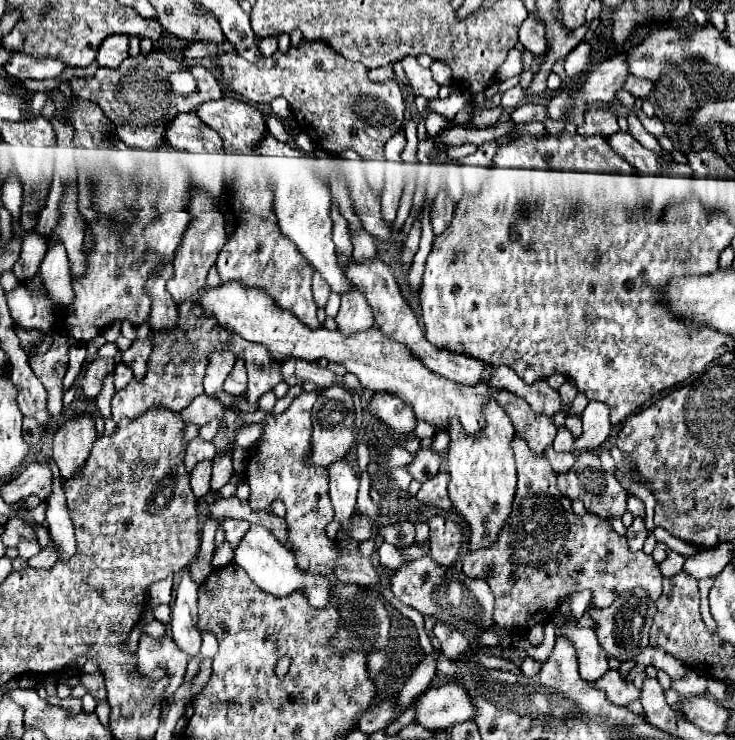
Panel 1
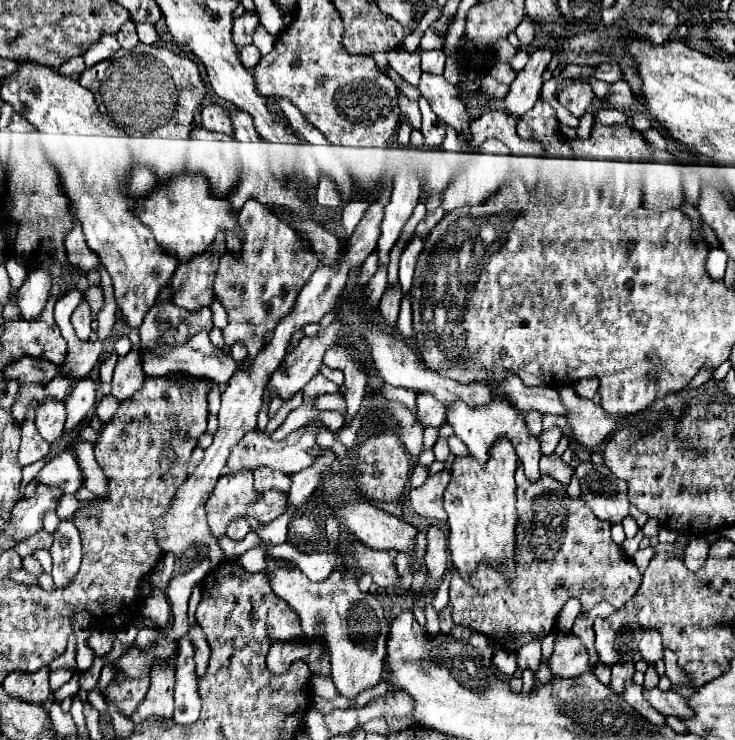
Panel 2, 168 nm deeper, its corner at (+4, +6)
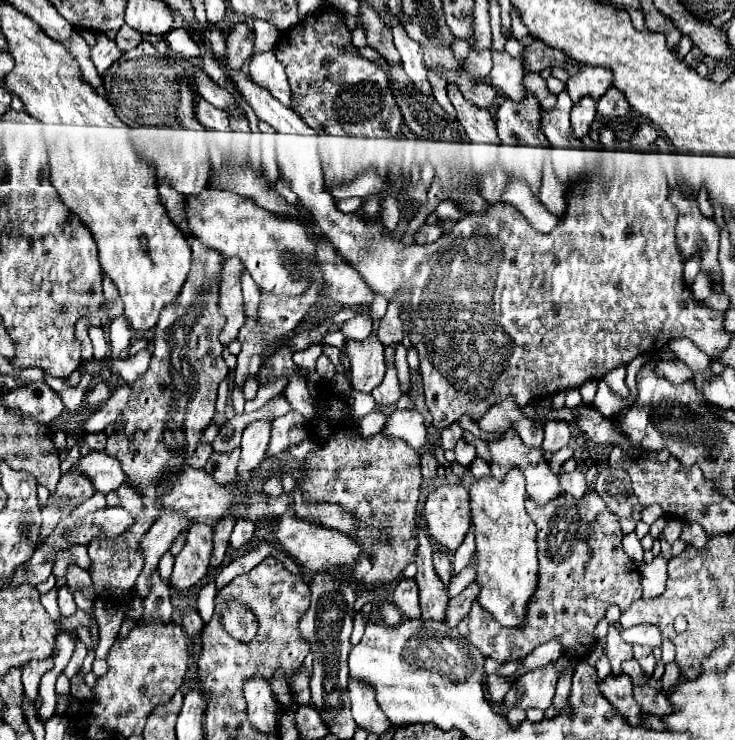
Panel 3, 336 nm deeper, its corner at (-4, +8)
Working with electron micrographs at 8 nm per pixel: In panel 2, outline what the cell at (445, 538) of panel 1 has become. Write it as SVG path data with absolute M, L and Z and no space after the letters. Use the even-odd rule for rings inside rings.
M431 526L427 530L427 550L425 550L425 564L429 570L429 576L433 580L441 580L443 574L447 572L447 538L445 532L437 526Z

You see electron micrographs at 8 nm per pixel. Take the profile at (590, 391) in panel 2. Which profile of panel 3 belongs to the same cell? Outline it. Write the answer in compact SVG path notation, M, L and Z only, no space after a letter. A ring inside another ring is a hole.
M615 368L605 374L605 382L609 388L624 399L629 399L630 390L625 383L625 368Z

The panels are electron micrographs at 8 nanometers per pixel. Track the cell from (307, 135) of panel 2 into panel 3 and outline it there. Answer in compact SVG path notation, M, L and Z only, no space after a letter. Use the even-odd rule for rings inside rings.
M273 50L255 54L249 62L249 70L251 70L251 78L257 80L257 84L263 84L263 88L267 88L277 100L281 100L281 104L293 108L293 94L283 64L277 62Z

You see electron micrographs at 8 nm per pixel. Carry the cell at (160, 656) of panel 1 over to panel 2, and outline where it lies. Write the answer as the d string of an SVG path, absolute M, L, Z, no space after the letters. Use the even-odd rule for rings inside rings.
M167 664L155 666L151 672L151 686L147 690L145 700L131 716L135 724L147 718L171 718L173 716L173 686L175 686L175 670Z

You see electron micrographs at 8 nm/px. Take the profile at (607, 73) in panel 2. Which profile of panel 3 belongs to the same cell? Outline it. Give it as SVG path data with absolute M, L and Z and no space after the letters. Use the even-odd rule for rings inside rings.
M581 66L581 72L577 76L571 76L567 82L567 92L571 96L573 102L577 102L581 96L589 94L595 100L599 100L599 96L603 96L603 92L607 92L607 88L613 82L613 72L607 68L593 68L593 66Z

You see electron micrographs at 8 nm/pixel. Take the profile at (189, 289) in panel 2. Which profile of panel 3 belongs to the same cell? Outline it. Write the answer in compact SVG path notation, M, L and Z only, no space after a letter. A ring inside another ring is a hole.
M227 258L221 270L221 282L219 282L219 314L225 316L225 326L219 334L219 340L223 346L227 346L231 340L237 338L239 328L245 322L245 310L243 310L243 296L241 296L241 260L239 258Z

